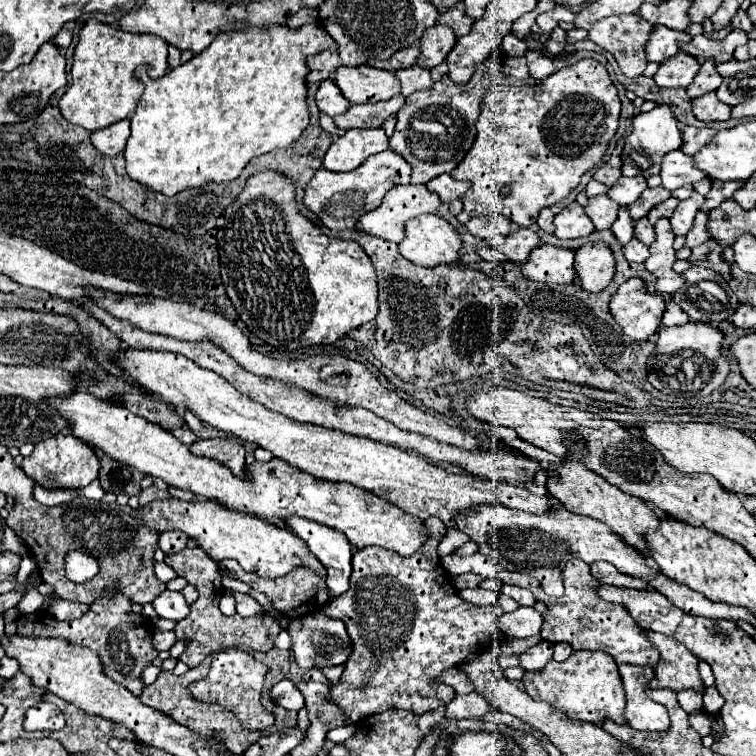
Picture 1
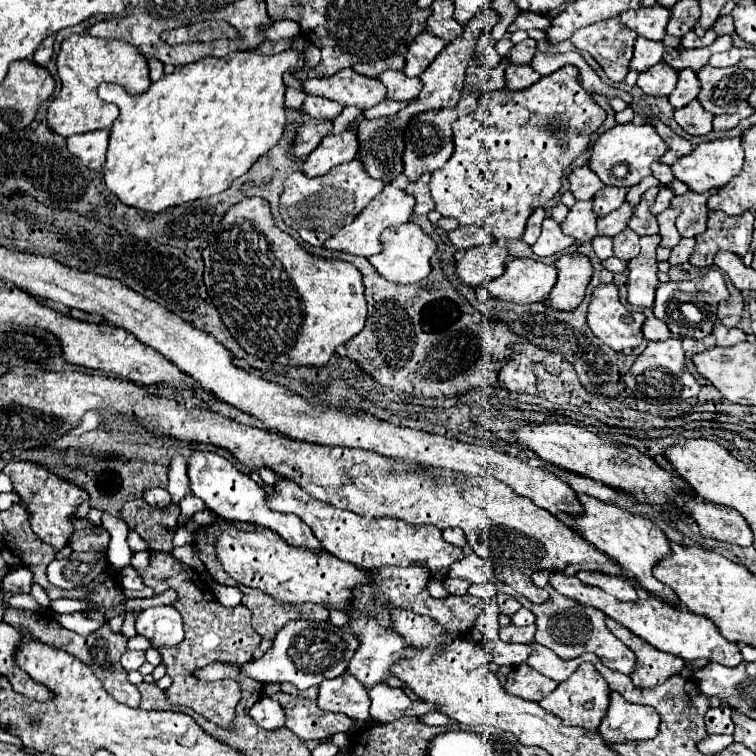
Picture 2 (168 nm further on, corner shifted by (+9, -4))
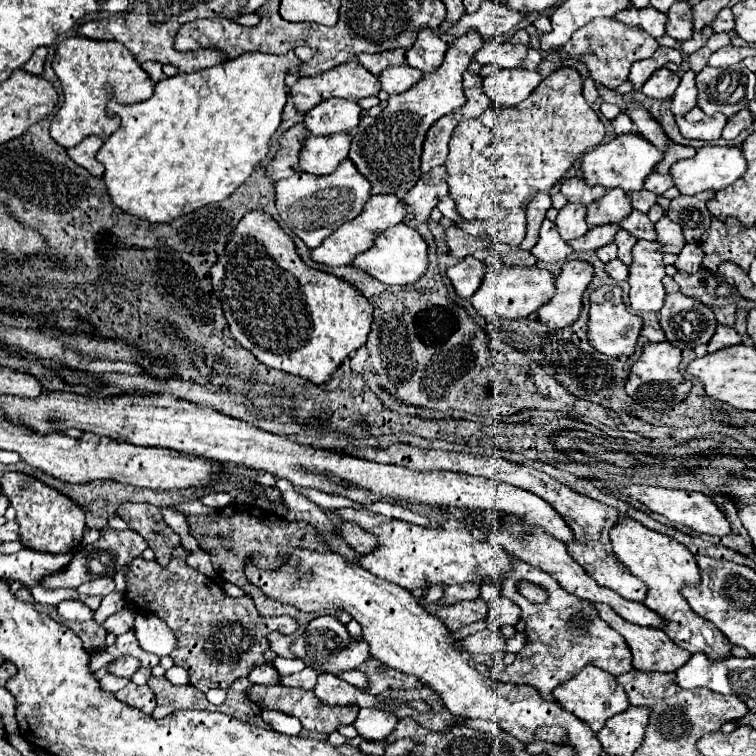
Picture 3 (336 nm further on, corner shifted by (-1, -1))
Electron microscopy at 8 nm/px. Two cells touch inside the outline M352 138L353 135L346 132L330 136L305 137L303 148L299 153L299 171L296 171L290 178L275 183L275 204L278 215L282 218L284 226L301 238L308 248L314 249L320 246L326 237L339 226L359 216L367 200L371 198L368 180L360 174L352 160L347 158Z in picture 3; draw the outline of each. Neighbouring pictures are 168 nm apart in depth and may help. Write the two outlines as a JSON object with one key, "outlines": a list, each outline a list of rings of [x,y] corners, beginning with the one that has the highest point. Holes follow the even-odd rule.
{"outlines":[[[[346,132],[305,137],[299,153],[299,171],[315,176],[334,172],[340,162],[347,158],[352,138],[353,135]]],[[[350,158],[342,160],[336,170],[328,175],[315,176],[296,171],[290,178],[275,183],[278,215],[284,226],[290,228],[311,249],[320,246],[339,226],[359,216],[370,198],[371,187],[368,180],[360,174]]]]}

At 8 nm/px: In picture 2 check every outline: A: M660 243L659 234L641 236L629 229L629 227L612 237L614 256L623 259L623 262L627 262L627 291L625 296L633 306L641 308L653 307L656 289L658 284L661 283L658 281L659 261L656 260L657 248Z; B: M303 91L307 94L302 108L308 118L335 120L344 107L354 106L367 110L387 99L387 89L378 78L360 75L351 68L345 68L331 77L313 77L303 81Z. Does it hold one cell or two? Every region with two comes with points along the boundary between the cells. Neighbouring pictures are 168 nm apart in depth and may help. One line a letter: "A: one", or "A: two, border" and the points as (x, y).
A: two, border (641, 236), (638, 253), (627, 262)
B: two, border (307, 94), (316, 94), (335, 100), (343, 107)

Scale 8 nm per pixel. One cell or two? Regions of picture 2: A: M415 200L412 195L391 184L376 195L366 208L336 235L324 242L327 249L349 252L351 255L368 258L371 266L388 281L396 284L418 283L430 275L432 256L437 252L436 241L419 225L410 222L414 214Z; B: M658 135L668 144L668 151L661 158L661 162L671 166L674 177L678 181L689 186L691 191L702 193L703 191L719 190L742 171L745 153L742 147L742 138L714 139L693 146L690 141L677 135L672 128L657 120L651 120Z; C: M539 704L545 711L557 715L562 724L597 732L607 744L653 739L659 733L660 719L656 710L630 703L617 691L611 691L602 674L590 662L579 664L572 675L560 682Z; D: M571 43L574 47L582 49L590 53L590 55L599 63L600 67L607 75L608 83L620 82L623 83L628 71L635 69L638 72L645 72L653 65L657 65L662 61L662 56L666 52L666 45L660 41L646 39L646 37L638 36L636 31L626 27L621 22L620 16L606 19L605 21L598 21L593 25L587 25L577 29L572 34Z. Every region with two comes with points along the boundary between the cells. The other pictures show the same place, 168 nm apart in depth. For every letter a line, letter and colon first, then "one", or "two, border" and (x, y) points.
A: two, border (409, 222), (403, 222), (386, 228), (380, 235), (382, 247), (376, 254), (367, 257)
B: two, border (694, 146), (688, 154), (681, 156), (670, 165)
C: two, border (611, 691), (609, 693), (606, 714), (597, 727), (597, 732)
D: two, border (638, 37), (633, 42), (632, 55), (628, 64), (631, 69)

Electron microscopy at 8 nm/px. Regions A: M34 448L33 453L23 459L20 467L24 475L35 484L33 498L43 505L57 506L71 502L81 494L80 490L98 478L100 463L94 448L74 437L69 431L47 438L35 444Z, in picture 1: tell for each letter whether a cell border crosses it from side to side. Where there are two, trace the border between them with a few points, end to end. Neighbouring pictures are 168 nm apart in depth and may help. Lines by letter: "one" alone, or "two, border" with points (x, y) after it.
A: two, border (35, 484), (40, 484), (47, 489), (75, 488), (79, 490)

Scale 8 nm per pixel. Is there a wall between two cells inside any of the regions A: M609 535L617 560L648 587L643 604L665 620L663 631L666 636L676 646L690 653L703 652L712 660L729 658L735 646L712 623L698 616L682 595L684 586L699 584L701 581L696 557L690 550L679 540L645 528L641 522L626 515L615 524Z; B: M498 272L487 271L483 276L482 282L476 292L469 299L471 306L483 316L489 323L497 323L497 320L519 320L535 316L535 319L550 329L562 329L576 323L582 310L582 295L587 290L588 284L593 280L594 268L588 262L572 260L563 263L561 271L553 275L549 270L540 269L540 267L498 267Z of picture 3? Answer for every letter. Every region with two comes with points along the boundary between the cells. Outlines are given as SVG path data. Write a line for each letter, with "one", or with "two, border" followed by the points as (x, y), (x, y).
A: one
B: two, border (556, 275), (554, 277), (555, 290), (551, 297), (534, 314)

